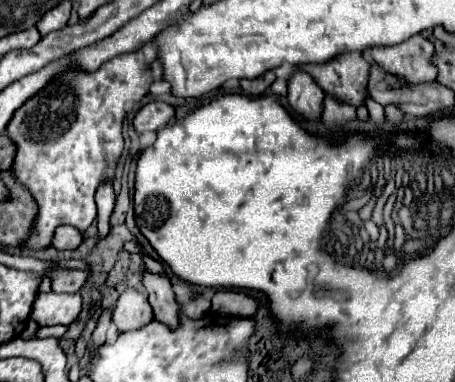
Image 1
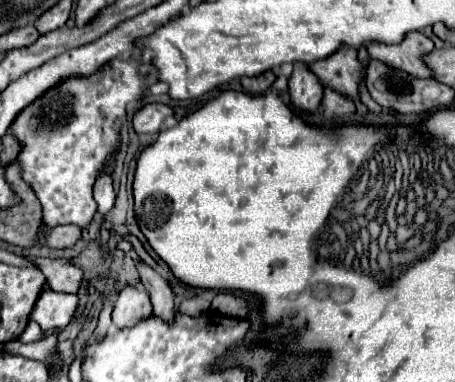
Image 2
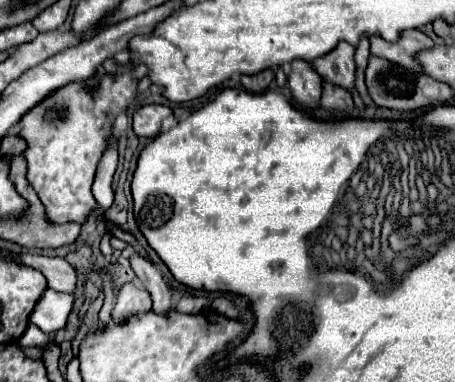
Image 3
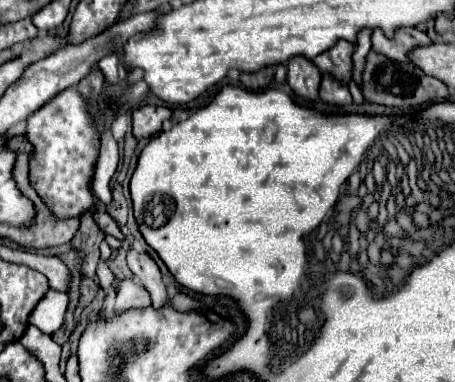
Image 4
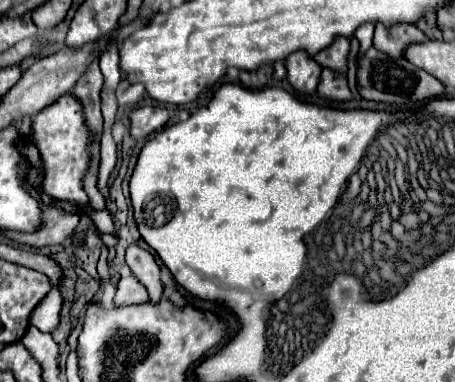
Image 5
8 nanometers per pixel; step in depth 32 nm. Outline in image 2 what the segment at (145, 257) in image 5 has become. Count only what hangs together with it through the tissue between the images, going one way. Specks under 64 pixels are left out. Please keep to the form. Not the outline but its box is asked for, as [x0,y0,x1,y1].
[138,262,178,324]

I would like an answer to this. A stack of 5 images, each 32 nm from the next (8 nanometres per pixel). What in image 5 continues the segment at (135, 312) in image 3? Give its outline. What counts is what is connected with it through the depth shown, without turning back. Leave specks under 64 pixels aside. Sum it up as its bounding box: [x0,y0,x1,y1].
[114,276,150,306]

